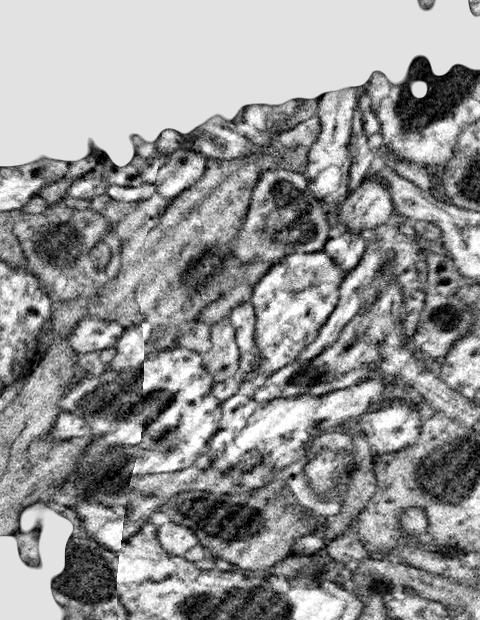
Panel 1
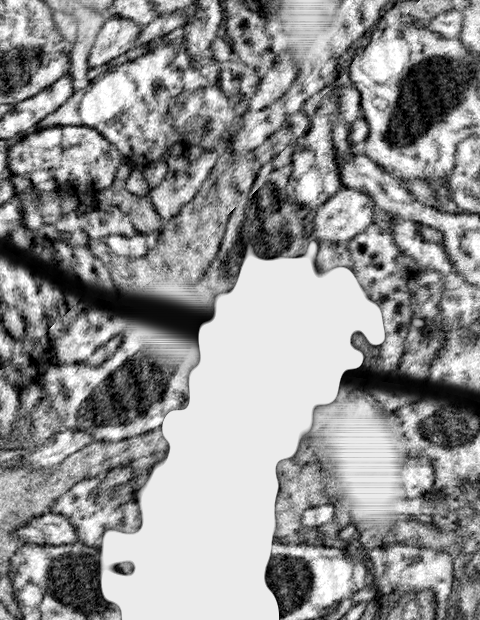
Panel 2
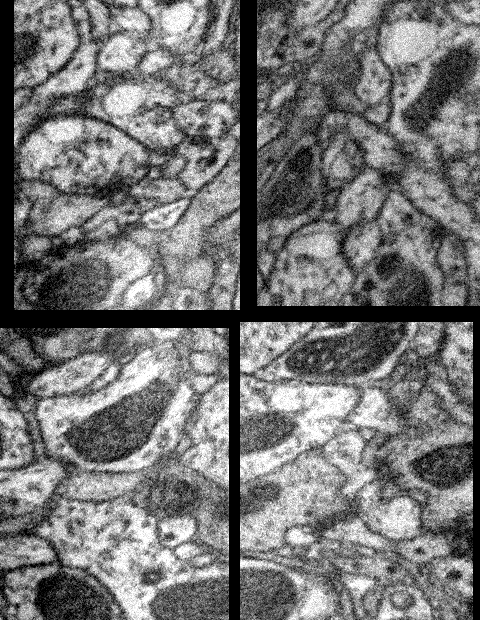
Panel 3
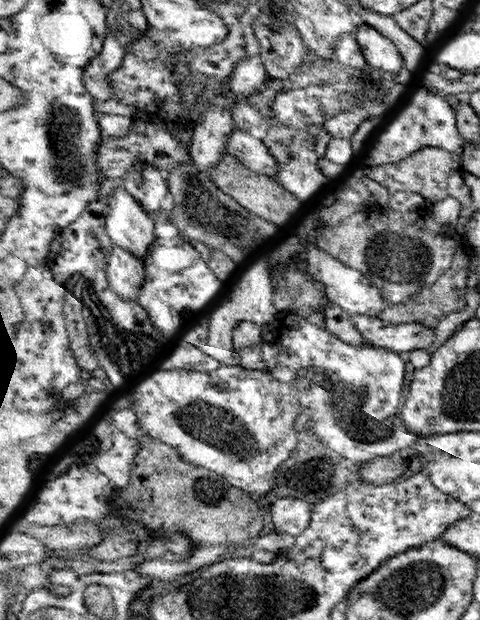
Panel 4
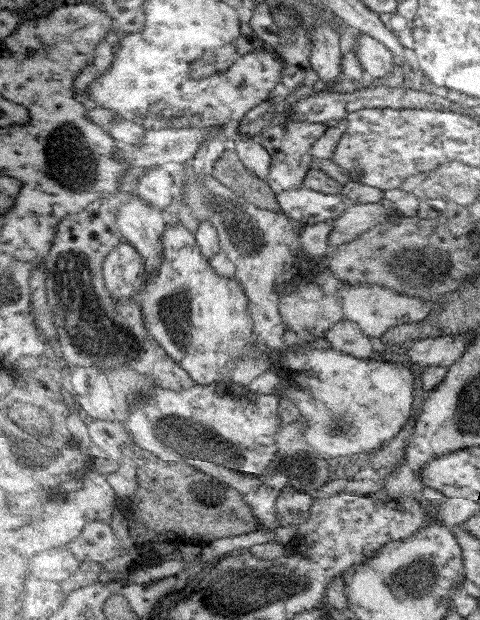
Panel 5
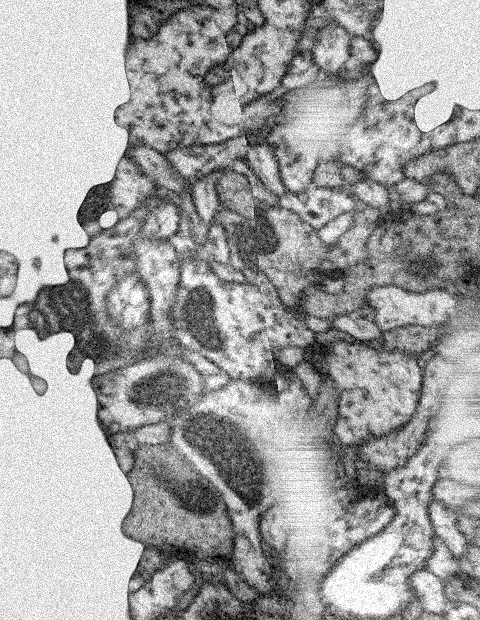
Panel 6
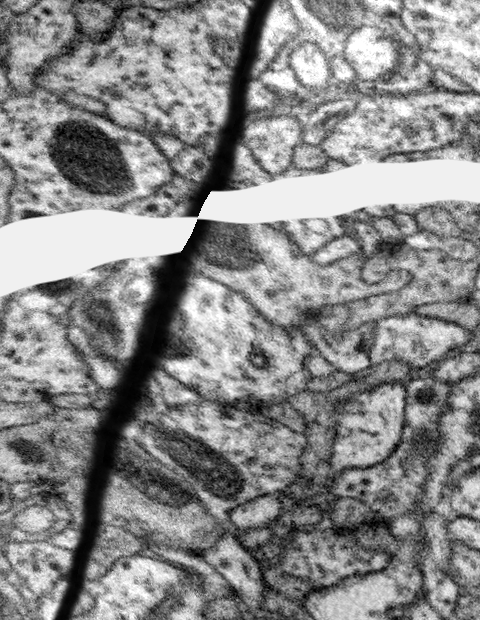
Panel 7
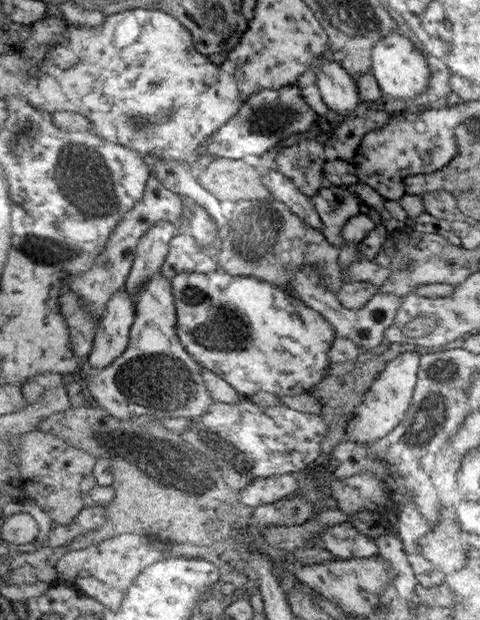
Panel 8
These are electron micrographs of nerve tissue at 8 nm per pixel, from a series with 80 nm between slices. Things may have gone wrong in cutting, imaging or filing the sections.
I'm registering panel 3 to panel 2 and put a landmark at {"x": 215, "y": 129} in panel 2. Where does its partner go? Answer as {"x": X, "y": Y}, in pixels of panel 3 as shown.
{"x": 231, "y": 128}

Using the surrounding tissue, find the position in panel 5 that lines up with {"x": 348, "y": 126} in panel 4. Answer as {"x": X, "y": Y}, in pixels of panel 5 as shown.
{"x": 337, "y": 122}

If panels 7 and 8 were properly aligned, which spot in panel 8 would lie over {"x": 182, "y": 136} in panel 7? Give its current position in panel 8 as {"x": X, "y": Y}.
{"x": 164, "y": 143}

